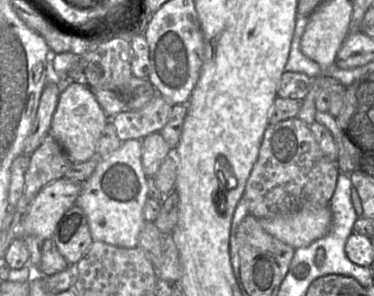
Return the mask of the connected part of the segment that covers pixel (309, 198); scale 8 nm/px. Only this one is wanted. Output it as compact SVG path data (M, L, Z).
M298 117L268 125L243 199L257 219L273 218L304 208L329 206L340 171L321 151L310 127Z

